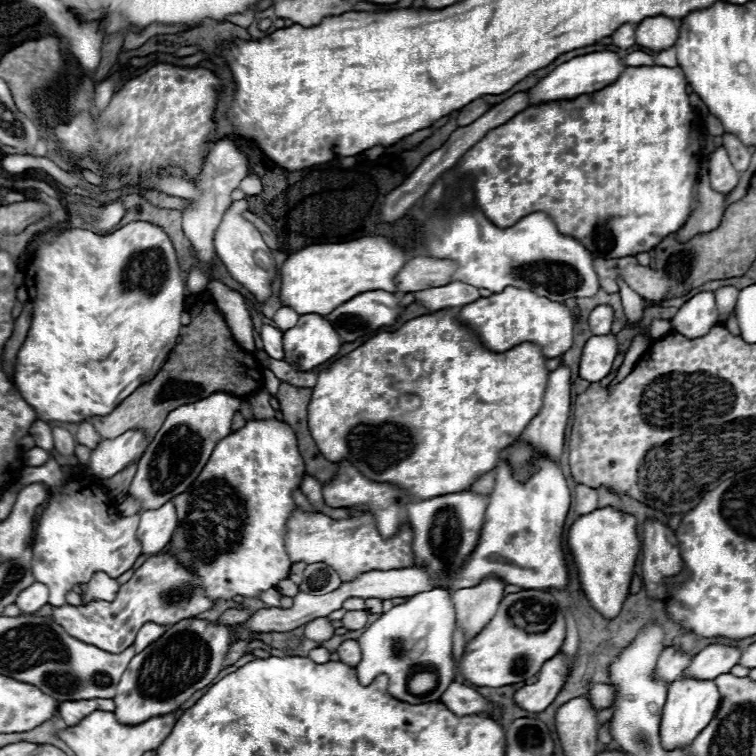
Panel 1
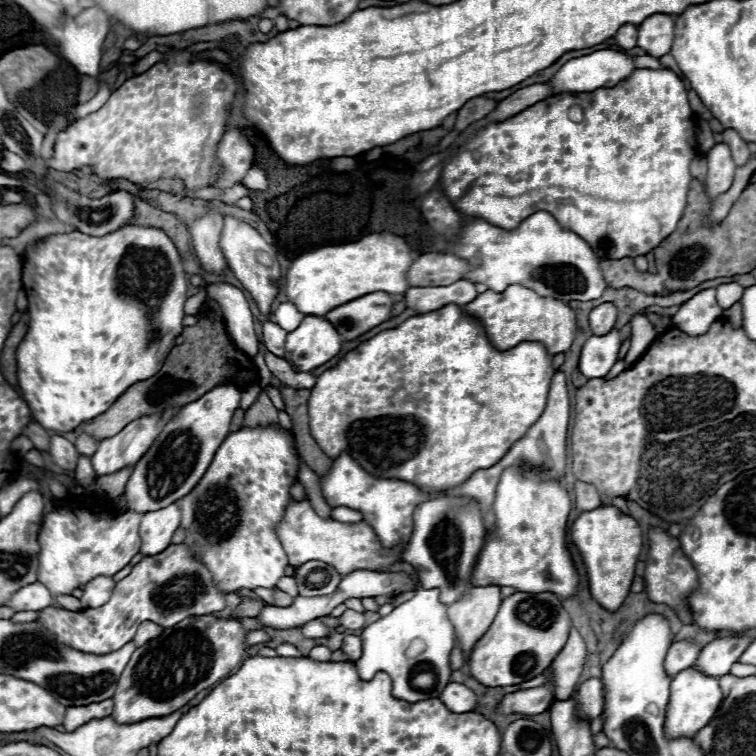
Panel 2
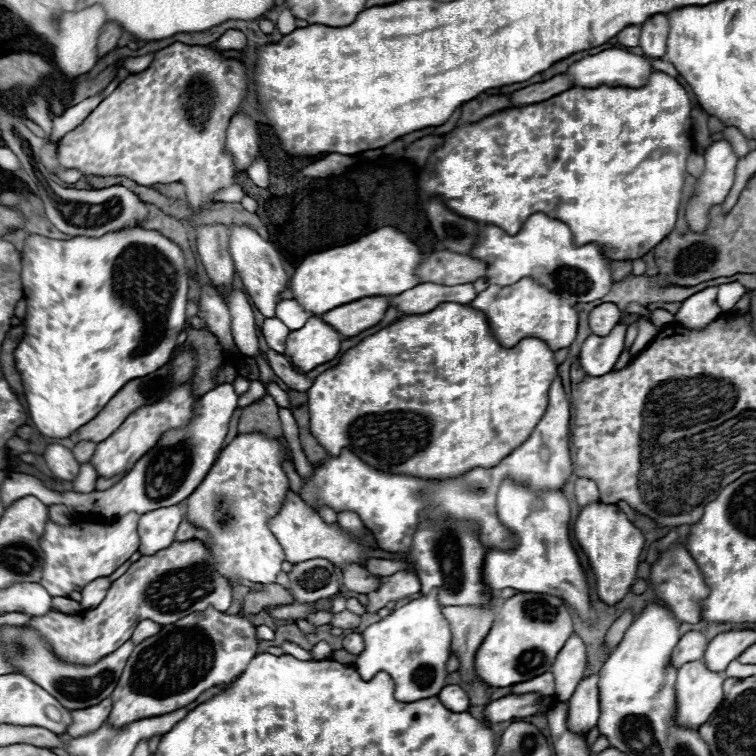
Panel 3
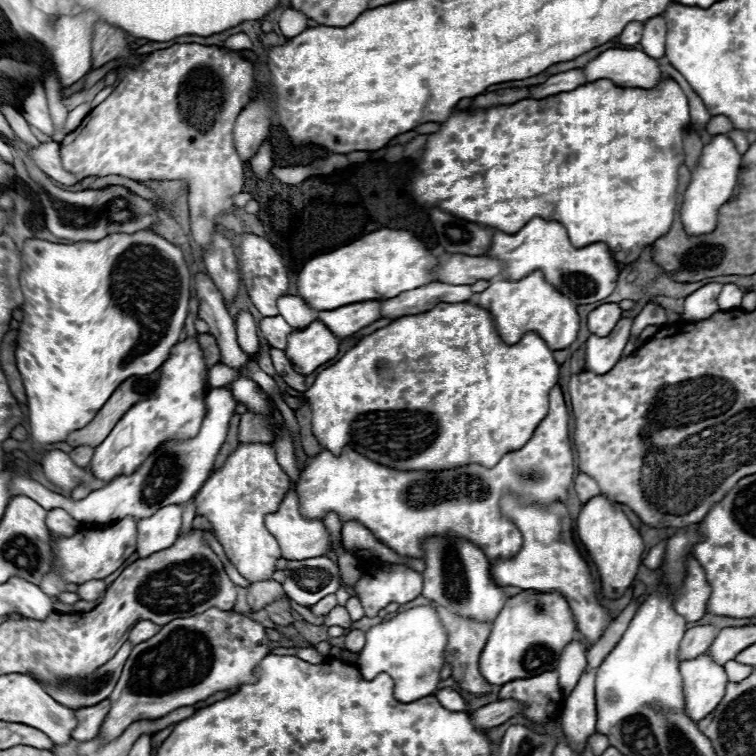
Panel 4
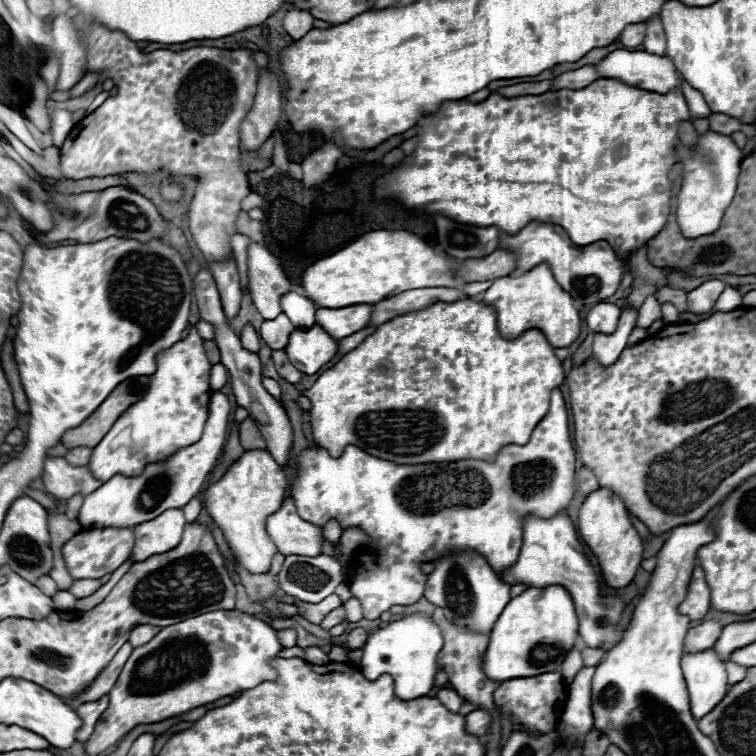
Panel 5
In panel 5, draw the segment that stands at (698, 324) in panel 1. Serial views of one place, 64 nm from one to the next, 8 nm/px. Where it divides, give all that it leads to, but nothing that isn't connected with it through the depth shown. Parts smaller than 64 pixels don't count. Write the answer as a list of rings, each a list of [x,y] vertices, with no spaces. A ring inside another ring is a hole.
[[[708,280],[688,292],[688,312],[692,314],[706,314],[714,308],[720,292],[726,288],[722,280]]]

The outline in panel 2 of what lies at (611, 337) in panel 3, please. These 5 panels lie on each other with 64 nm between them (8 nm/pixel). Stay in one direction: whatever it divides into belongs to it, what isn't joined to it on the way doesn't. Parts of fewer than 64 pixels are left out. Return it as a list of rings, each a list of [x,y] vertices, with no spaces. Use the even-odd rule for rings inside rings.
[[[612,330],[606,336],[592,336],[586,340],[580,356],[580,372],[590,378],[604,378],[618,360],[620,350],[620,330]]]

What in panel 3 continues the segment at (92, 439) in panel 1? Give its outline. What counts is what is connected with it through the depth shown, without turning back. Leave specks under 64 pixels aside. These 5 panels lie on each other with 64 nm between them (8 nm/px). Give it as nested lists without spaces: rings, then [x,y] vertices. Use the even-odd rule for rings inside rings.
[[[78,442],[78,444],[72,448],[72,454],[74,454],[74,458],[76,458],[80,464],[86,464],[86,462],[90,462],[94,450],[96,450],[96,444],[94,444],[94,442]]]

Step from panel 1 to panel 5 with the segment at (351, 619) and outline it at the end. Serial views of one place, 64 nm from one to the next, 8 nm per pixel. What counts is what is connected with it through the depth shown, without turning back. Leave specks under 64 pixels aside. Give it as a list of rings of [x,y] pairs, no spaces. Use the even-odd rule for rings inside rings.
[[[336,608],[334,612],[330,612],[330,614],[320,622],[320,626],[322,626],[324,630],[330,630],[330,628],[334,628],[336,624],[340,624],[340,622],[344,622],[344,620],[346,620],[344,608]]]

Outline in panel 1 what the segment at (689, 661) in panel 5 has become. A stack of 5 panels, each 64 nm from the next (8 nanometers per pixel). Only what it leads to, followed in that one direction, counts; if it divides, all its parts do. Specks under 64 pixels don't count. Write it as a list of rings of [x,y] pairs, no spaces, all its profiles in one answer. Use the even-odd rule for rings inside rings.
[[[686,674],[674,680],[668,686],[668,700],[662,712],[662,728],[660,728],[662,746],[664,748],[688,746],[694,740],[694,736],[698,736],[698,732],[702,732],[702,728],[706,728],[706,724],[714,718],[718,706],[720,706],[720,694],[714,680],[698,680]]]

